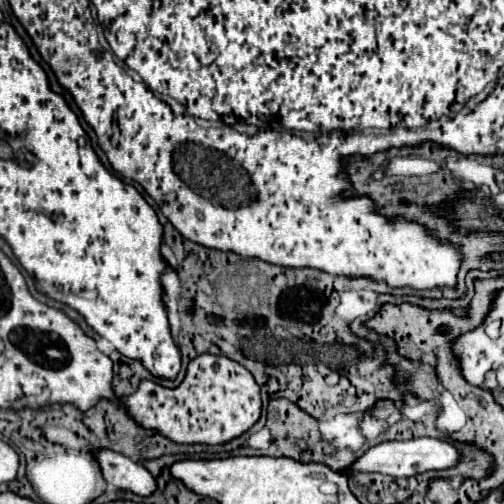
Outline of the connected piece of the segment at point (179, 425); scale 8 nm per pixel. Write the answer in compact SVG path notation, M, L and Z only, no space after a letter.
M210 353L190 361L186 379L176 389L166 389L154 381L142 381L136 393L122 397L122 405L140 427L154 429L180 445L228 443L246 433L262 415L260 387L252 373L228 357Z

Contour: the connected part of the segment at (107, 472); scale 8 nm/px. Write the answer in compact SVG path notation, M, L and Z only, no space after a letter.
M102 449L96 453L96 459L102 467L104 479L112 483L116 489L132 491L140 497L150 497L156 491L156 479L144 465L134 463L130 457Z

